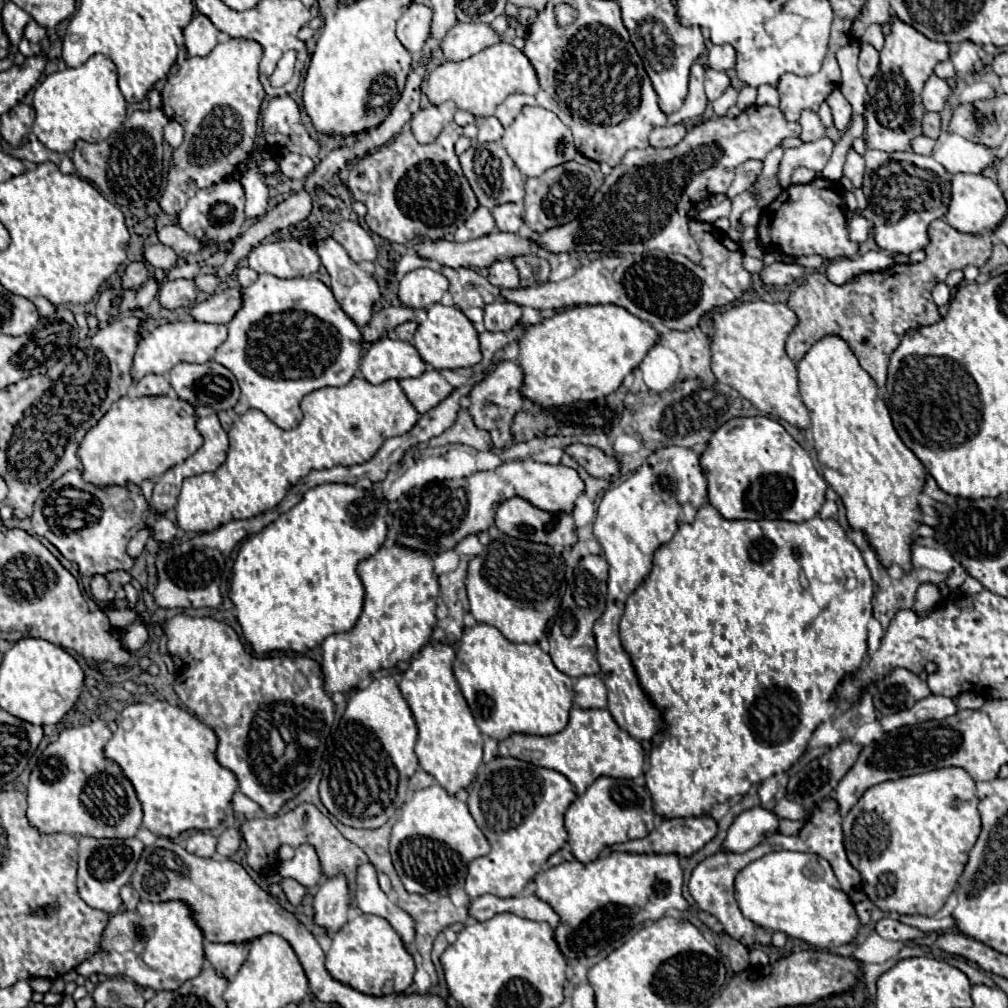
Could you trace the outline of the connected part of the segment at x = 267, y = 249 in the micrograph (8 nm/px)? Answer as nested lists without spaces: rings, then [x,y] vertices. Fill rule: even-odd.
[[[299,241],[259,243],[247,255],[249,267],[257,273],[269,273],[279,279],[311,277],[319,271],[321,259],[311,245]]]

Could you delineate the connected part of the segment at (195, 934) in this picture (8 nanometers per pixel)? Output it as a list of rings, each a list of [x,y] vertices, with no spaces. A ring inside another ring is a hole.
[[[141,901],[135,911],[115,913],[109,919],[101,935],[99,951],[91,959],[83,961],[75,971],[83,977],[123,975],[131,977],[143,989],[151,987],[155,991],[175,991],[187,979],[199,975],[203,961],[203,933],[185,903]]]

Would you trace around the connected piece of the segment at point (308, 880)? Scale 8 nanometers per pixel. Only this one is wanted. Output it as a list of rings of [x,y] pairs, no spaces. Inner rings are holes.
[[[299,845],[295,849],[295,857],[283,861],[279,867],[281,877],[291,877],[299,881],[303,887],[313,887],[321,881],[321,865],[317,853],[311,845]]]

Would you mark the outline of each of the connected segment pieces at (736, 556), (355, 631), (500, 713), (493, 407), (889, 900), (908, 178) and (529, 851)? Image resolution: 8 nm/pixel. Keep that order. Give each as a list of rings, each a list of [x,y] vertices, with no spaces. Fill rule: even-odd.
[[[705,505],[699,509],[693,525],[681,525],[673,539],[655,553],[653,569],[645,583],[633,591],[627,599],[625,613],[619,625],[619,635],[623,649],[629,653],[635,667],[641,689],[651,699],[651,703],[661,711],[665,727],[651,741],[649,769],[645,773],[647,789],[653,799],[655,813],[663,819],[669,817],[701,817],[717,801],[727,801],[735,795],[747,795],[749,789],[771,775],[785,773],[799,757],[807,751],[813,731],[837,711],[835,687],[843,675],[855,675],[867,657],[867,623],[873,615],[873,581],[871,573],[861,557],[861,551],[845,535],[835,519],[813,517],[803,523],[791,521],[727,521],[717,509]],[[845,581],[853,585],[853,591],[845,589]]]
[[[393,545],[389,549],[379,549],[375,555],[361,561],[357,573],[365,587],[361,617],[351,631],[331,635],[321,645],[323,687],[329,695],[349,693],[361,687],[361,683],[371,679],[377,671],[391,669],[399,661],[409,661],[429,643],[433,625],[437,623],[435,609],[439,585],[433,575],[433,559],[427,553]]]
[[[487,623],[465,627],[453,673],[477,727],[491,739],[501,741],[511,733],[553,735],[569,721],[575,695],[573,683],[553,665],[551,657],[537,643],[513,643]]]
[[[503,361],[495,365],[493,373],[487,375],[481,383],[477,383],[469,393],[469,399],[471,399],[469,413],[477,427],[489,431],[495,449],[505,449],[509,445],[509,437],[511,437],[509,427],[513,423],[513,417],[517,415],[517,411],[523,407],[523,401],[525,401],[521,387],[523,387],[523,369],[519,367],[519,363]]]
[[[961,767],[935,769],[913,777],[885,781],[867,789],[855,807],[843,817],[845,851],[851,865],[861,873],[861,889],[867,897],[887,913],[935,915],[955,889],[967,863],[967,855],[981,831],[977,805],[975,781]]]
[[[865,151],[865,181],[863,181],[863,193],[867,197],[867,209],[863,215],[873,223],[875,227],[875,241],[881,249],[887,249],[891,253],[913,253],[917,249],[925,249],[929,243],[927,229],[931,221],[945,217],[949,201],[951,201],[951,173],[937,163],[933,157],[917,155],[917,153],[883,153],[883,151]]]
[[[497,757],[479,769],[477,779],[467,791],[469,811],[491,843],[491,851],[485,857],[471,861],[465,893],[471,899],[487,893],[503,899],[517,897],[541,871],[541,865],[549,855],[557,853],[567,841],[563,815],[575,799],[573,785],[557,771],[535,767],[513,757]]]

